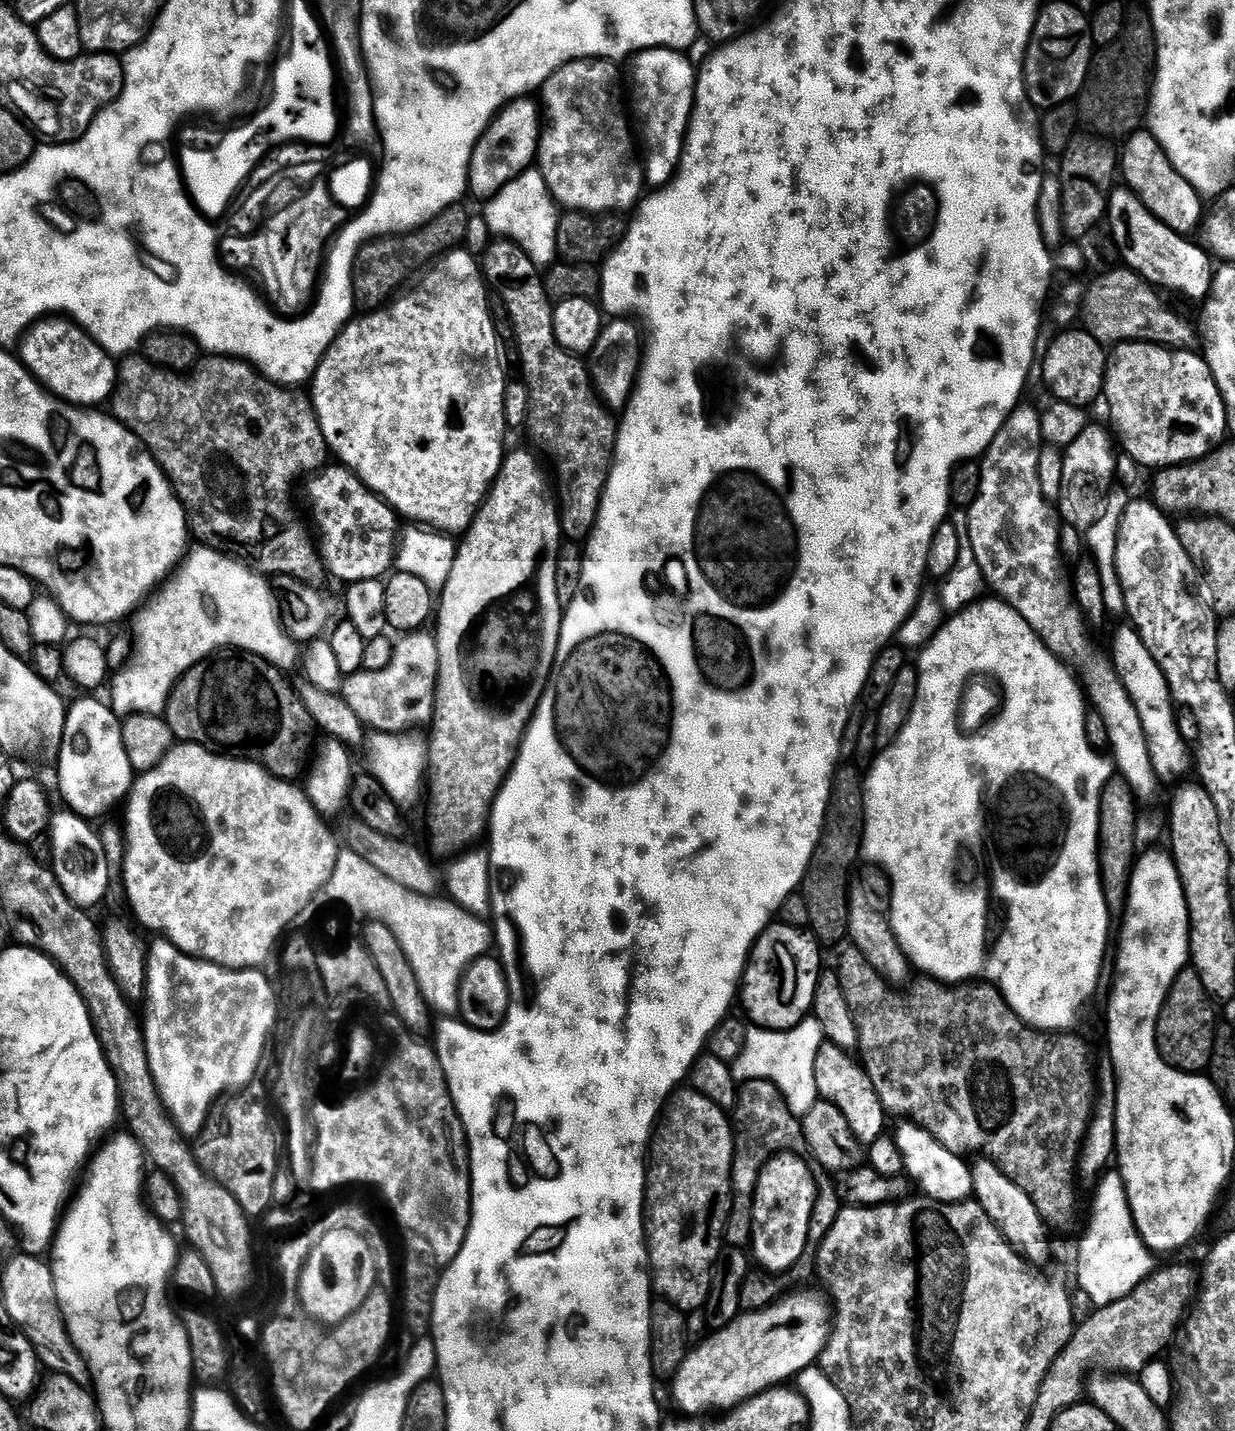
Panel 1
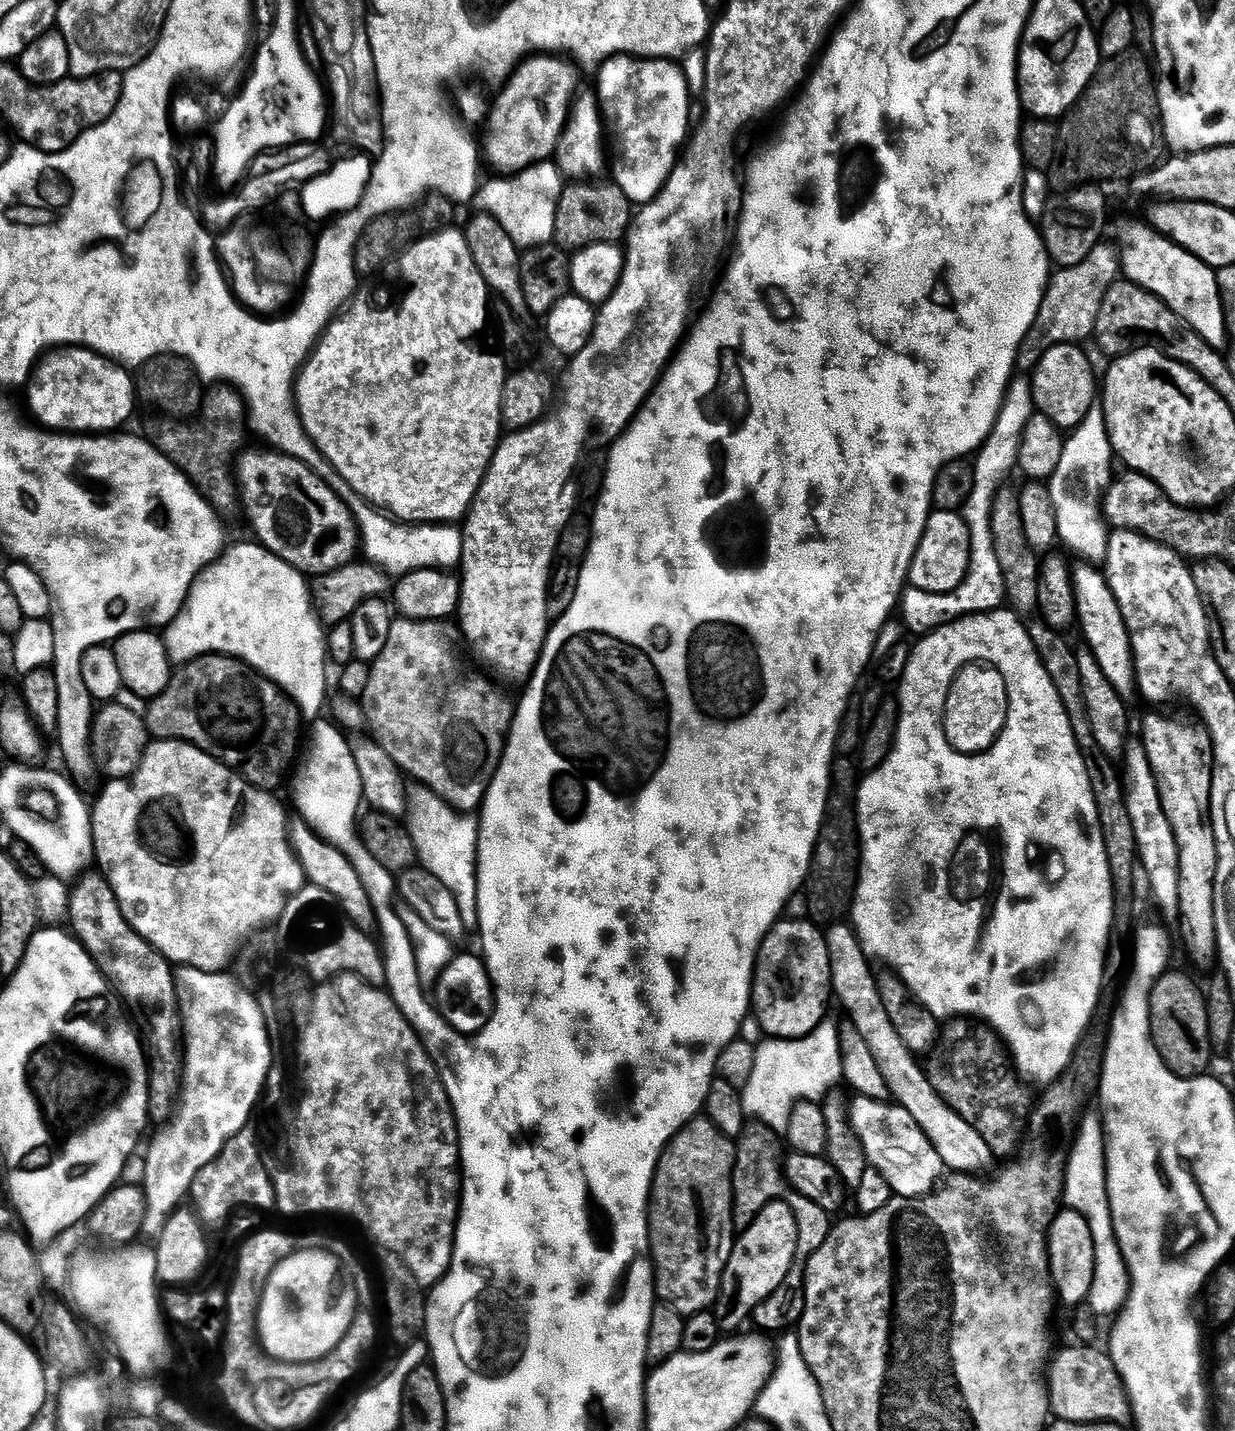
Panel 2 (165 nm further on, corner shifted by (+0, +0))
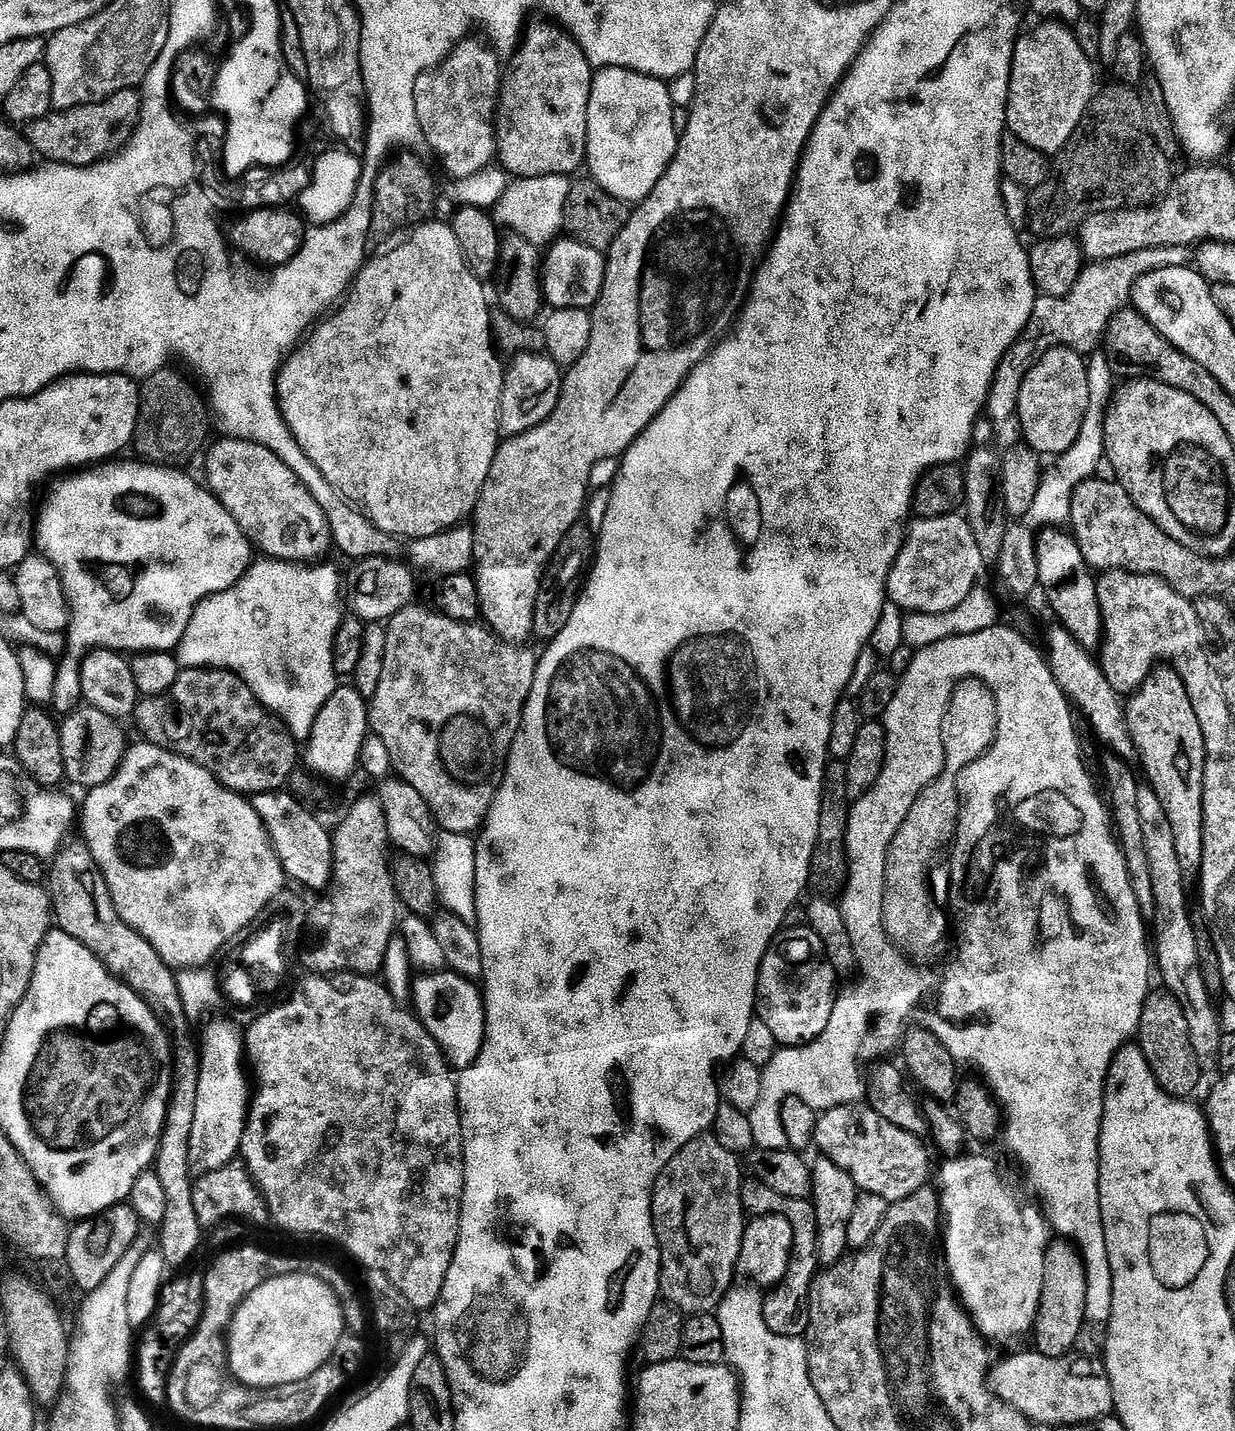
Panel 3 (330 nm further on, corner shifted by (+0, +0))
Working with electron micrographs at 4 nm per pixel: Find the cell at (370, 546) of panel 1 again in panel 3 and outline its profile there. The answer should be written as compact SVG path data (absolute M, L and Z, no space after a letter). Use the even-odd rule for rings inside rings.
M235 438L223 439L218 441L212 449L210 449L211 447L207 449L208 457L204 460L204 472L208 475L206 487L226 511L232 508L232 512L236 512L236 516L244 522L246 528L244 533L249 538L252 533L256 532L256 535L251 538L255 547L259 551L261 548L264 551L261 553L265 557L274 560L310 562L315 558L323 557L320 555L333 545L332 527L328 525L328 519L322 506L318 506L314 494L310 494L310 490L306 490L306 486L297 478L294 470L290 470L290 466L286 466L286 462L282 462L282 458L278 458L278 454L266 450L266 446L262 446L258 442Z

